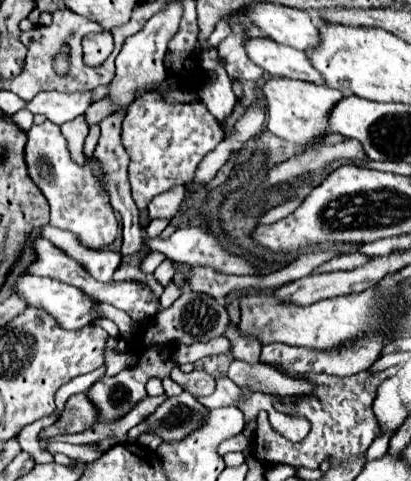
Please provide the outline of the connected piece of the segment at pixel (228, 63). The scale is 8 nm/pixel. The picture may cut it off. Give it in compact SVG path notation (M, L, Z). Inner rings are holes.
M229 34L219 46L217 46L217 58L223 64L223 68L227 70L227 76L231 80L259 80L263 70L259 66L255 66L245 50L243 50L243 42L245 42L245 34Z

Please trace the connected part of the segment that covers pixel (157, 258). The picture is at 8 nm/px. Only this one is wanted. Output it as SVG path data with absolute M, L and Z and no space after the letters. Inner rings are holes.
M151 251L151 254L143 260L143 264L141 264L141 270L143 272L149 272L149 274L153 274L155 272L155 268L161 264L165 260L165 256L161 254L161 252Z

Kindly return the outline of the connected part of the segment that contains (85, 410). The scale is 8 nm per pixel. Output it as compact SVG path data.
M73 394L67 404L65 404L65 410L63 414L57 418L57 422L49 428L43 428L41 434L39 434L39 440L45 440L45 438L53 438L53 436L59 436L59 434L75 434L75 432L83 432L87 428L93 426L93 420L97 418L95 416L95 408L93 404L89 402L89 398L85 394Z

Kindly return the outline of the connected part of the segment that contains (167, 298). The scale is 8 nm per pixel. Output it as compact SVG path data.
M171 282L171 284L163 290L163 294L161 294L161 308L169 308L179 296L181 296L181 290Z

